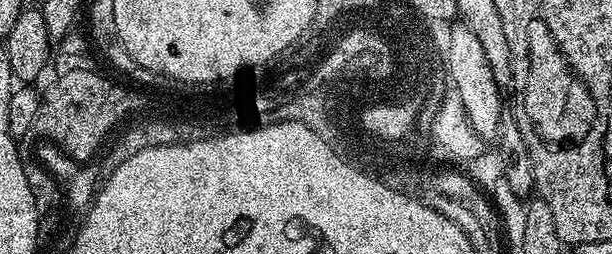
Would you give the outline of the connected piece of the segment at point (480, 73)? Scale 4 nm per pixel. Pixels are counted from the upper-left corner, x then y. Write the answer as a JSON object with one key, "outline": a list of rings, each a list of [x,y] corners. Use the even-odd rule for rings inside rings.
{"outline":[[[454,24],[449,27],[450,43],[446,46],[444,70],[448,75],[449,85],[453,93],[460,96],[460,104],[464,104],[464,112],[472,124],[472,128],[483,140],[494,140],[498,137],[498,126],[502,123],[502,94],[500,84],[494,79],[492,68],[488,64],[488,56],[484,56],[484,47],[480,40],[472,36],[467,26]]]}

